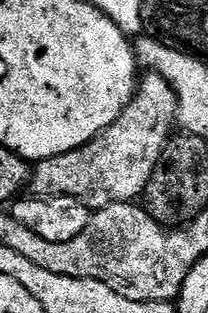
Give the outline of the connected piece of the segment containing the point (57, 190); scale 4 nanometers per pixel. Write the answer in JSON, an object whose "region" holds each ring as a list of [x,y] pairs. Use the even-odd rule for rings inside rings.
{"region":[[[145,73],[139,79],[136,95],[130,100],[122,116],[118,116],[118,120],[110,124],[110,128],[94,136],[94,140],[82,144],[82,148],[74,148],[62,156],[50,156],[31,167],[27,184],[31,197],[73,198],[90,212],[119,202],[136,202],[143,195],[146,184],[150,184],[150,176],[154,176],[154,168],[177,129],[179,117],[180,105],[172,85],[161,74]]]}

